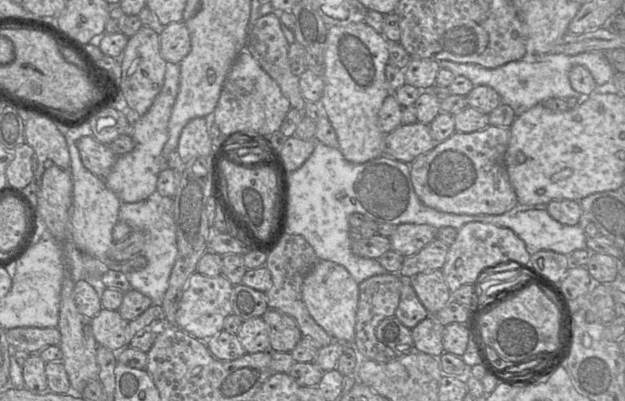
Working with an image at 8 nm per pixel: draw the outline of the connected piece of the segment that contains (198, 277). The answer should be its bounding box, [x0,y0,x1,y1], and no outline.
[176,272,233,342]

